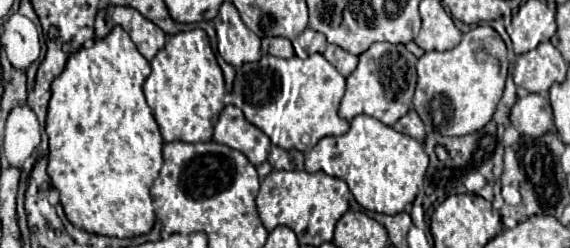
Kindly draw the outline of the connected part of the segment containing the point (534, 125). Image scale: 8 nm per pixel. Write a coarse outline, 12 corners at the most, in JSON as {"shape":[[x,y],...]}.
{"shape":[[528,93],[510,111],[520,135],[540,137],[554,125],[548,95]]}

